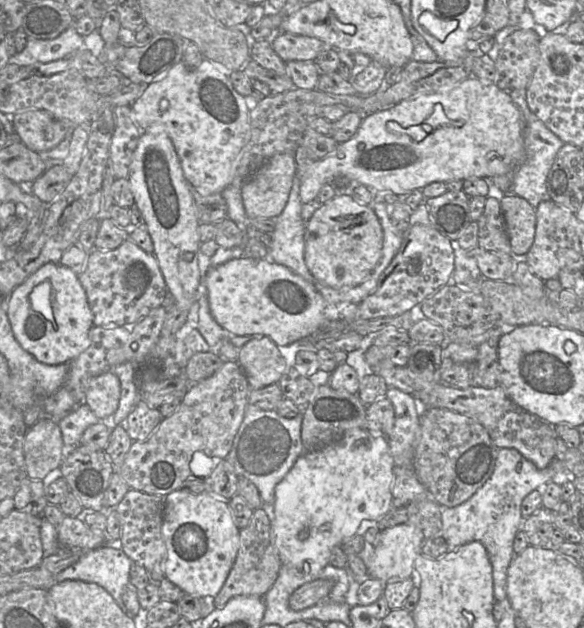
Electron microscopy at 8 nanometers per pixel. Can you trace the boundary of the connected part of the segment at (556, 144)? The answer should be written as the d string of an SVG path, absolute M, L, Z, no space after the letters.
M513 90L509 94L512 101L522 113L524 120L524 147L526 152L524 162L514 172L510 192L526 199L533 208L536 208L540 202L549 198L547 176L559 149L565 143L531 112L526 102L525 90Z

